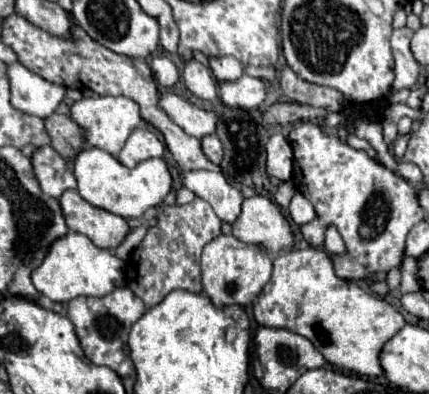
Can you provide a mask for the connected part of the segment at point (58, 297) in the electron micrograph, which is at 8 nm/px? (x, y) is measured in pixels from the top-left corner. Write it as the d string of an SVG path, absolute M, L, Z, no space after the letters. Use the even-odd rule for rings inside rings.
M69 231L51 245L43 265L33 271L33 285L41 295L57 303L67 303L81 295L105 297L125 285L125 261L107 249L95 247L85 235Z

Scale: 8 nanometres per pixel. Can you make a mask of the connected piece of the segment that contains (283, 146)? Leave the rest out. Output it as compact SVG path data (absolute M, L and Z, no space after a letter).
M275 133L269 137L267 143L267 175L277 177L279 181L289 181L293 171L293 151L289 147L289 141Z

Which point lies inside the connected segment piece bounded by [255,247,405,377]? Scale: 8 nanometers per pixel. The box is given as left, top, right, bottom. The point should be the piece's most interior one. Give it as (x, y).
(349, 326)

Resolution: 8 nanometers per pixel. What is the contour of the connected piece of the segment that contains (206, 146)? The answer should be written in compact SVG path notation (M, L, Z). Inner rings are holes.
M207 135L207 137L203 137L203 139L201 139L201 149L203 149L203 153L207 155L207 159L209 159L211 163L215 163L215 165L221 163L221 159L223 159L223 145L221 145L221 141L217 139L217 135Z

